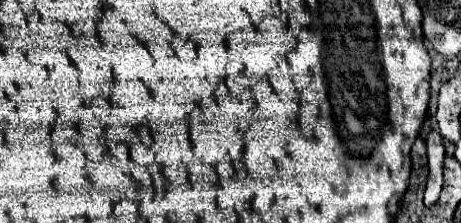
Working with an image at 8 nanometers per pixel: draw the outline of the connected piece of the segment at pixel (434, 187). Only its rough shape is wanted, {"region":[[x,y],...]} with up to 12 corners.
{"region":[[437,130],[427,136],[429,178],[425,204],[437,202],[443,184],[445,148]]}

